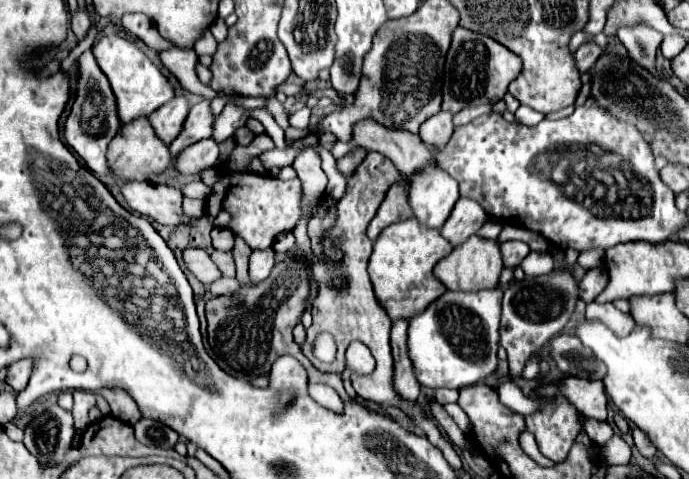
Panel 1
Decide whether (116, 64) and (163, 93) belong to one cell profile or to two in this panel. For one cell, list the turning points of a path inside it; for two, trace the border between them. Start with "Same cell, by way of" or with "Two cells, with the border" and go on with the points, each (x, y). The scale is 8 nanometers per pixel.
Same cell, by way of (164, 86)

